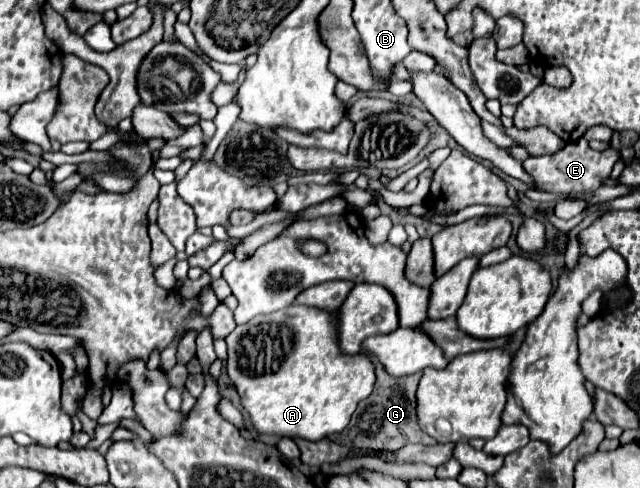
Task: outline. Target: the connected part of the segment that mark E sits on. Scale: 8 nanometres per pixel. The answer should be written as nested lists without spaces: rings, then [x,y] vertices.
[[[581,138],[577,142],[569,142],[561,152],[553,156],[529,156],[523,162],[525,172],[533,176],[539,188],[547,192],[591,192],[601,186],[601,180],[609,178],[613,164],[617,162],[619,152],[615,148],[607,148],[603,152],[595,152],[587,146],[587,140]]]

